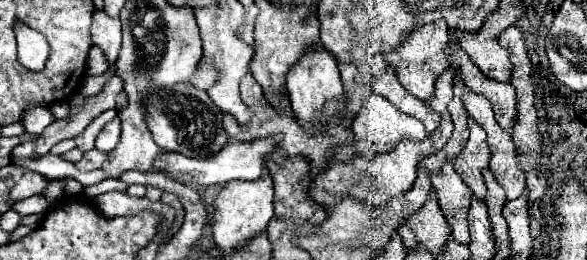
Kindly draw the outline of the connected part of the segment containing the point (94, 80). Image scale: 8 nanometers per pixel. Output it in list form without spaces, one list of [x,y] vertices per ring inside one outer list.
[[[115,65],[110,67],[109,70],[103,75],[86,75],[80,92],[86,97],[95,96],[98,94],[106,84],[107,80],[115,74],[115,71],[112,72],[112,70],[115,70]]]

